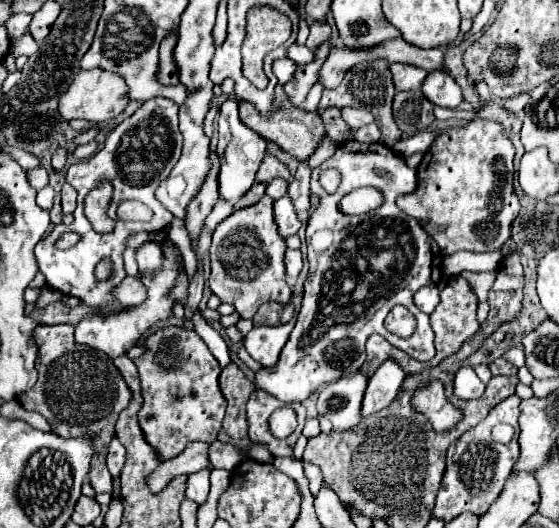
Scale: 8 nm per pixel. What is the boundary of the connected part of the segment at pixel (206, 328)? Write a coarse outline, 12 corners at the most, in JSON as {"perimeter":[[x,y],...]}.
{"perimeter":[[198,310],[190,322],[194,332],[206,342],[220,368],[230,360],[224,338],[204,320]]}

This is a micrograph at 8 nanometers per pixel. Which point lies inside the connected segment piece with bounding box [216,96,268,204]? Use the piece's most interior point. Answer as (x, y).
(241, 150)

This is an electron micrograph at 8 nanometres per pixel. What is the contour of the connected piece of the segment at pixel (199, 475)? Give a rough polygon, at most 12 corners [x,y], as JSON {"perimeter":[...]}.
{"perimeter":[[210,472],[188,476],[188,500],[202,506],[210,492]]}

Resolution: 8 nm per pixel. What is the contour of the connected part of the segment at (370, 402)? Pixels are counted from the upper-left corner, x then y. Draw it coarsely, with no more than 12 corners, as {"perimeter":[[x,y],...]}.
{"perimeter":[[394,360],[368,380],[362,416],[386,408],[406,374]]}

